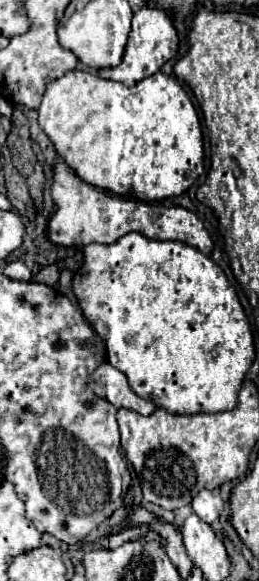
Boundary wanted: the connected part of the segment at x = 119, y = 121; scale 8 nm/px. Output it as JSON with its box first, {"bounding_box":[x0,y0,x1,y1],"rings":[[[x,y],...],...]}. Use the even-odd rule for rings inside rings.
{"bounding_box":[38,70,204,203],"rings":[[[72,70],[46,85],[38,123],[54,143],[54,149],[76,171],[76,175],[98,189],[114,195],[156,203],[184,193],[204,171],[202,129],[196,109],[175,77],[162,71],[134,87],[102,79],[94,72]]]}

